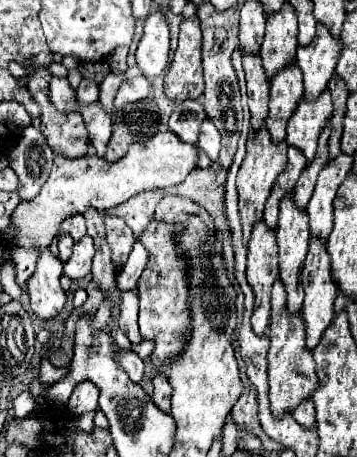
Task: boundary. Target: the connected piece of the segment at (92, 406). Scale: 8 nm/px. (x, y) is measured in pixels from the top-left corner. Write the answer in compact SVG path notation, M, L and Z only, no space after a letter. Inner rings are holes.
M88 380L80 382L74 388L66 406L72 414L78 414L78 416L82 416L86 412L96 412L98 410L98 390L96 390L96 386L92 386L92 382L88 382Z

